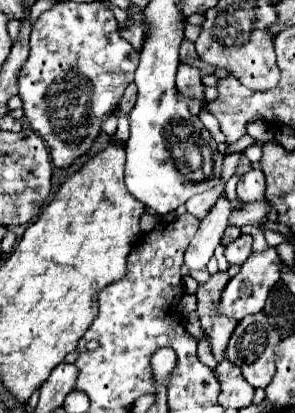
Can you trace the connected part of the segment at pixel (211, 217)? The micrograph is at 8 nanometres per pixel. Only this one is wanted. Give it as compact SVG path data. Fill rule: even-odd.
M221 194L211 212L201 220L201 226L191 240L187 252L185 252L185 264L189 270L199 270L205 268L209 258L213 256L213 250L217 244L221 244L221 236L227 228L227 218L231 214L231 202L227 194Z

